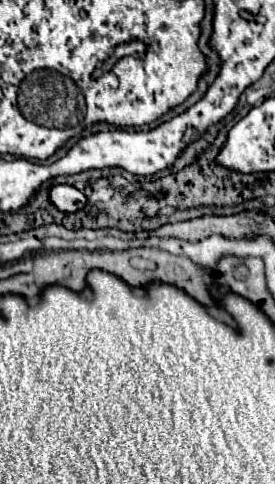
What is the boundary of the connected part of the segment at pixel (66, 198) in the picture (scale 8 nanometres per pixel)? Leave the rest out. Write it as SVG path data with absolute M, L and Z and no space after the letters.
M69 184L53 186L49 190L49 200L61 212L75 212L75 210L85 206L85 194Z

